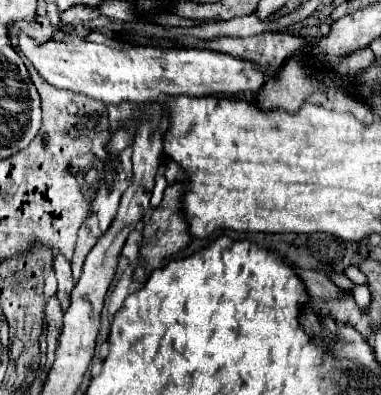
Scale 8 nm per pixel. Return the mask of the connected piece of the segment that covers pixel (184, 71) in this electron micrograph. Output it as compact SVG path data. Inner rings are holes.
M20 34L18 50L26 56L40 76L64 90L72 90L94 100L120 104L140 102L148 104L160 96L224 96L242 92L260 92L264 86L264 74L260 66L244 62L234 56L226 56L214 50L200 48L152 48L152 46L130 46L120 48L92 44L92 42L56 42L50 40L44 46L34 44L26 34Z

